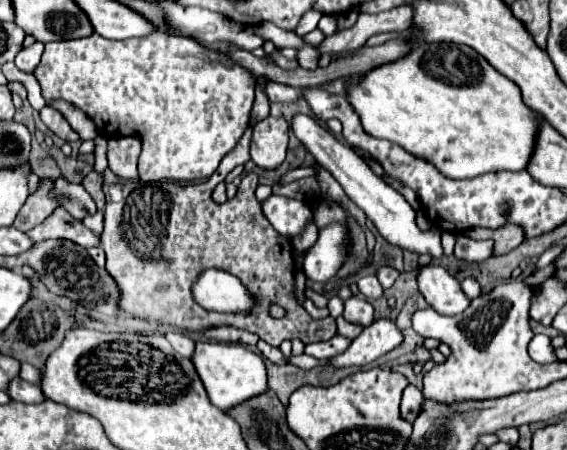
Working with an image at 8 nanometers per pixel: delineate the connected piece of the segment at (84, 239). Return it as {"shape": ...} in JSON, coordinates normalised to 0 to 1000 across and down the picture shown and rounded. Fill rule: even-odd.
{"shape":[[[101,460],[93,469],[93,478],[86,478],[76,496],[69,496],[65,504],[58,504],[48,518],[58,536],[72,536],[72,531],[122,531],[143,549],[171,549],[175,544],[175,527],[168,527],[153,504],[146,504],[143,491],[129,487],[115,464]]]}

